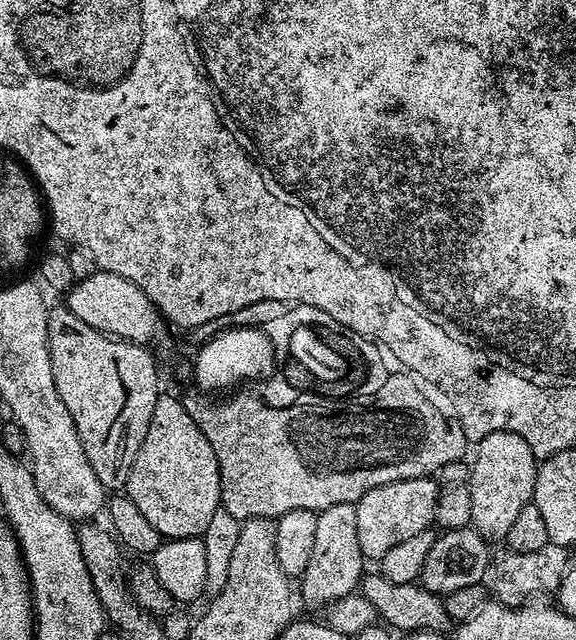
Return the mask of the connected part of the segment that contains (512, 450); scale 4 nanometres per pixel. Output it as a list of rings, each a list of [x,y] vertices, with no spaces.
[[[496,431],[476,444],[477,456],[471,459],[471,525],[487,541],[505,541],[523,507],[533,501],[539,460],[531,445],[519,433]]]

